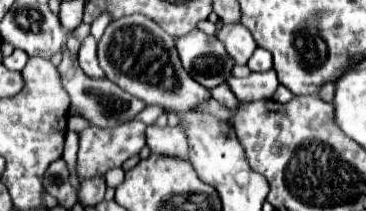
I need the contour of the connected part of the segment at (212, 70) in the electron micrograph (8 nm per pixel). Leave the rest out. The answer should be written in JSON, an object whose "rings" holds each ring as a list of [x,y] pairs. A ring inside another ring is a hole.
{"rings":[[[197,28],[177,38],[177,52],[191,78],[207,88],[223,84],[235,66],[221,40],[217,36],[207,36]]]}

